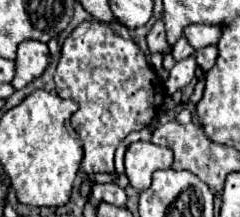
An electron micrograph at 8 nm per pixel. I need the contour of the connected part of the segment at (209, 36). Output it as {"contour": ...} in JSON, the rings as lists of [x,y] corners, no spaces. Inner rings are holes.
{"contour":[[[193,24],[193,26],[187,26],[183,30],[183,36],[187,38],[187,42],[199,50],[203,46],[209,46],[209,44],[217,44],[219,36],[221,36],[221,30],[217,26],[207,26],[207,24]]]}

